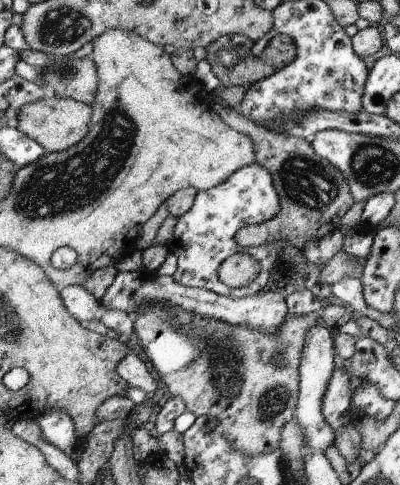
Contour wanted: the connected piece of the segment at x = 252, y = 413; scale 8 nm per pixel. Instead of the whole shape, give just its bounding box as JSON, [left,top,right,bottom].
[133,302,320,458]

